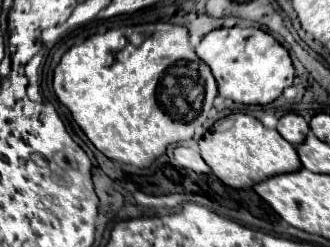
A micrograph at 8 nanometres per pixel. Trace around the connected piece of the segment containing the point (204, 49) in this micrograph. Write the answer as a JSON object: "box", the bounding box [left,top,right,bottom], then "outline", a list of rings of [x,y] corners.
{"box":[196,26,294,104],"outline":[[[234,26],[234,28],[212,30],[196,46],[196,54],[200,60],[204,60],[210,66],[210,70],[216,78],[216,84],[218,84],[218,94],[222,98],[230,98],[240,104],[270,104],[272,100],[276,100],[282,94],[284,88],[292,86],[292,80],[294,80],[294,66],[292,66],[288,50],[274,36],[266,34],[260,28]]]}

